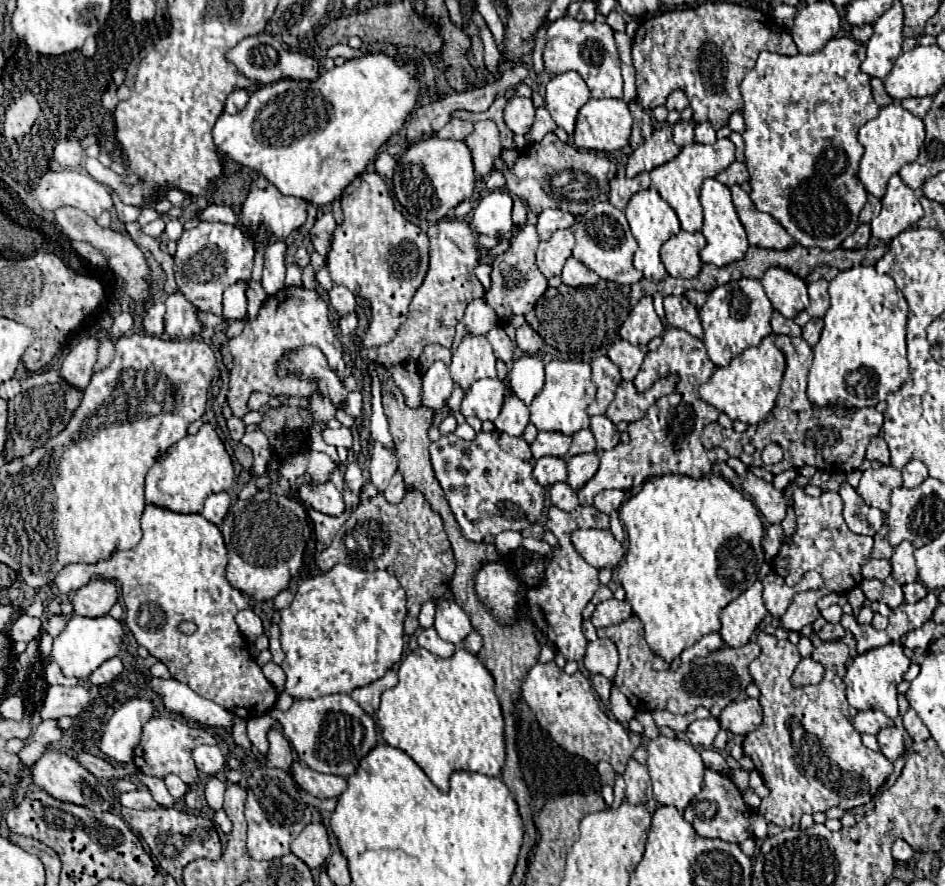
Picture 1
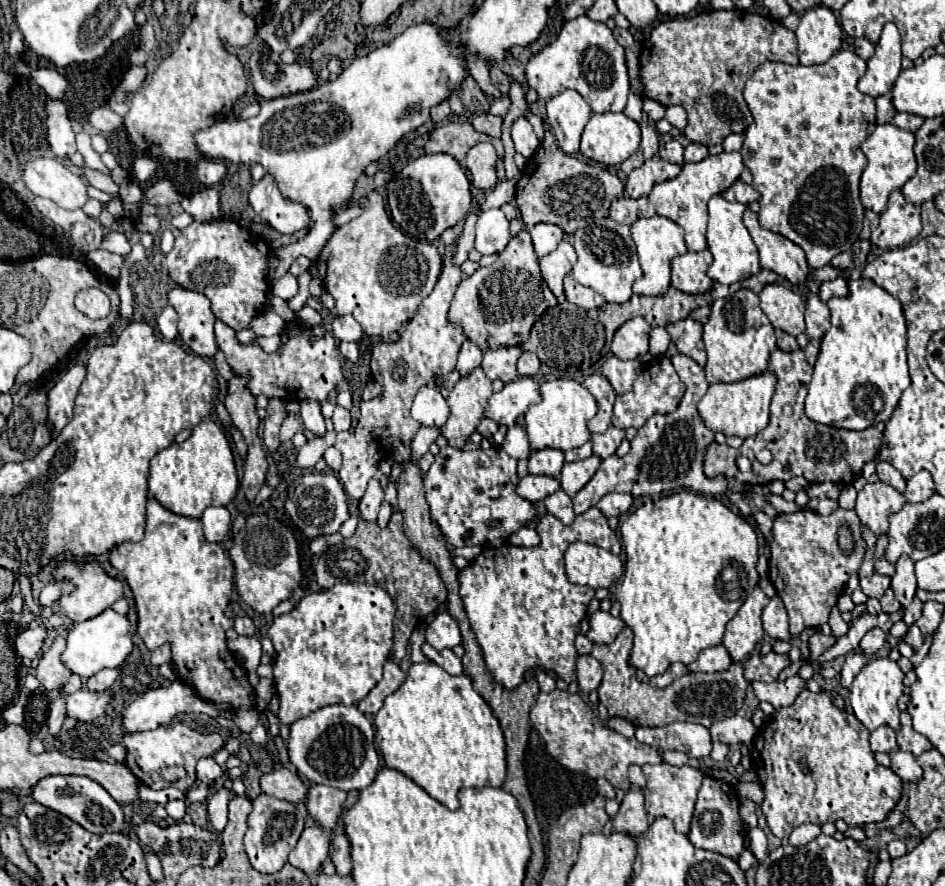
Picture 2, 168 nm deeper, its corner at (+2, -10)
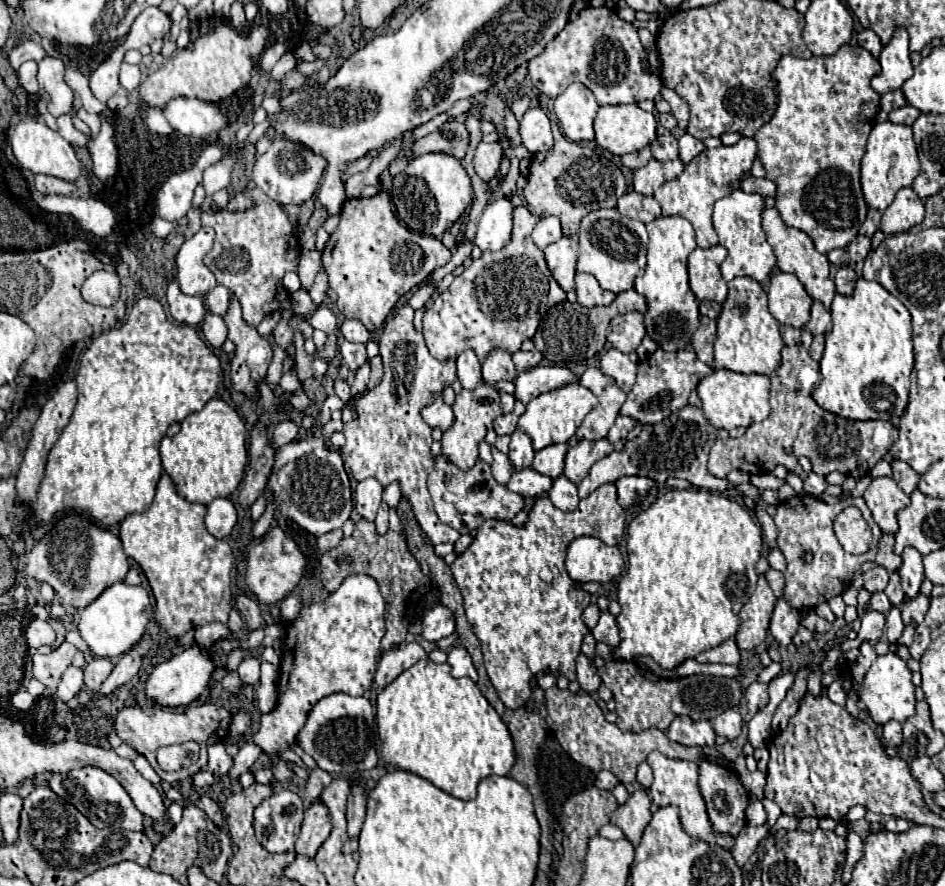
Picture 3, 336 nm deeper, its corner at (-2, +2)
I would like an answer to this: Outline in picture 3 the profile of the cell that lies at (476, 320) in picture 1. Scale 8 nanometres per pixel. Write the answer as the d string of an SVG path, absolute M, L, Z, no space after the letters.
M471 349L461 353L457 359L457 379L461 381L463 389L475 389L481 381L481 363Z

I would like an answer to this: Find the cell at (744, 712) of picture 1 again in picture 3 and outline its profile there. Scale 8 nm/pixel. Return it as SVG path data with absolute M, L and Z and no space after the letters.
M727 709L713 719L713 729L717 735L725 737L727 741L735 741L741 735L741 715L735 709Z

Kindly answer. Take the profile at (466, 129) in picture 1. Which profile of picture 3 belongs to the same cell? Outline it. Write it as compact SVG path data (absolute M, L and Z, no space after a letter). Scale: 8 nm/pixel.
M447 121L431 135L425 135L413 143L409 143L409 149L413 151L413 157L425 155L425 153L445 153L455 159L463 159L465 151L469 147L469 133L461 121Z

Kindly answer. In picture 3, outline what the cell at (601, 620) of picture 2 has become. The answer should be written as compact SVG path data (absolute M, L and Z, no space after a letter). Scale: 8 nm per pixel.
M609 611L601 613L599 623L595 625L595 629L593 629L591 633L593 633L593 637L595 637L599 643L605 643L605 645L609 645L609 647L619 647L619 643L621 643L619 629L617 629L617 621L615 621L615 617L613 617Z

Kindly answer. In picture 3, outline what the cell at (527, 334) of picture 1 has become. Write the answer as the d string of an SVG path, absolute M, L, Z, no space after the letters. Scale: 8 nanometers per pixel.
M533 349L533 351L517 351L517 353L513 353L513 363L515 363L515 367L517 367L519 373L525 371L525 369L533 369L533 367L537 367L537 365L541 363L541 359L543 359L543 355L541 355L537 349Z

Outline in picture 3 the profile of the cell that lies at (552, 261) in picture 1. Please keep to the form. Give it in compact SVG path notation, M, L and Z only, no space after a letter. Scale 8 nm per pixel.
M561 237L545 249L545 259L551 275L561 285L563 291L575 289L575 265L577 265L577 237Z

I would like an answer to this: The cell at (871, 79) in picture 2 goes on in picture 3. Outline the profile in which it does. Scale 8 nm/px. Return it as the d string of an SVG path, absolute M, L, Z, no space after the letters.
M903 27L895 31L895 37L881 51L881 73L871 79L871 87L885 95L893 89L901 89L903 83L913 75L913 65L909 59L909 35Z

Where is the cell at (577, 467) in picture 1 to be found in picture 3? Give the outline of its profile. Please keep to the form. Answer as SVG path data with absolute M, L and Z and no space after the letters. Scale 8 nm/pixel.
M599 439L599 441L577 441L577 445L569 447L567 457L565 457L565 477L569 481L573 481L575 485L589 473L591 465L599 459L603 459L605 455L609 455L613 451L613 445L607 439Z

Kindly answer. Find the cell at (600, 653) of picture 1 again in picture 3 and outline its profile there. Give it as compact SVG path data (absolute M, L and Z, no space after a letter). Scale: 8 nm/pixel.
M585 655L577 657L577 681L585 693L595 693L601 685L601 679L597 675L597 667Z

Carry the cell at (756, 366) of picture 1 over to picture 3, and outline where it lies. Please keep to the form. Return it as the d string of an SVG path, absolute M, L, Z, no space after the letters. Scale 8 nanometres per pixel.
M715 369L699 381L697 395L701 399L705 419L717 429L731 431L733 427L749 427L751 423L759 423L769 415L769 389L771 381L767 375L743 375L729 369Z

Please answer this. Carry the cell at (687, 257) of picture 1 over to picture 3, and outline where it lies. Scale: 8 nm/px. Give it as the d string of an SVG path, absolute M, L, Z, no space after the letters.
M715 245L711 249L697 247L689 255L689 281L699 301L723 303L727 299L727 283L719 271L725 257L727 253L723 245Z

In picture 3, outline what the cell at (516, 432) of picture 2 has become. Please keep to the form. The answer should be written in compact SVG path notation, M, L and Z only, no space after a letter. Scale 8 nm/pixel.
M515 431L511 435L511 445L509 445L509 453L507 453L513 471L521 471L521 469L531 467L533 455L535 455L535 451L531 447L529 437L525 433L521 433L521 431Z

